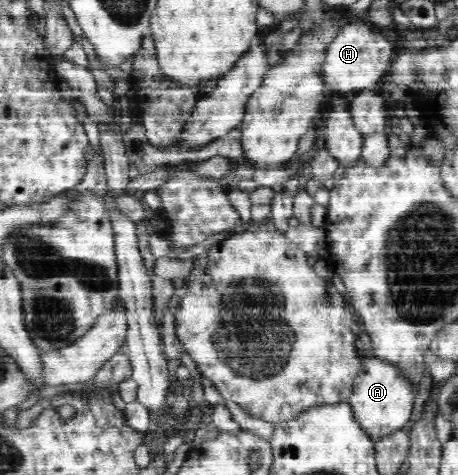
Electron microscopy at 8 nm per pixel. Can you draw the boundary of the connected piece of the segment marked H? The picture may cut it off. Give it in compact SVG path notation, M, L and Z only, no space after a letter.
M360 20L344 23L339 32L328 43L324 50L324 60L321 61L322 79L328 92L336 93L340 97L358 94L370 88L377 88L377 82L384 76L393 55L398 50L396 44L374 32Z

